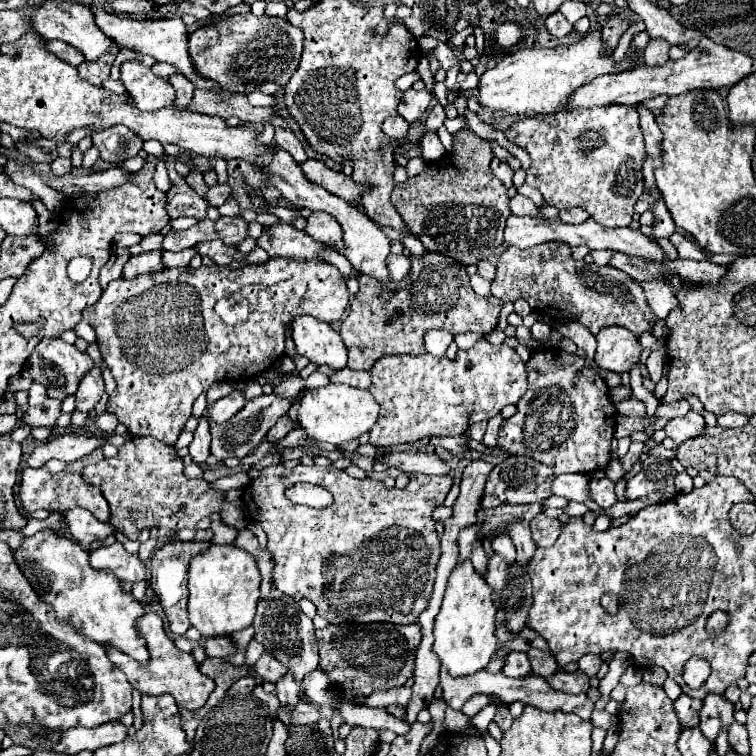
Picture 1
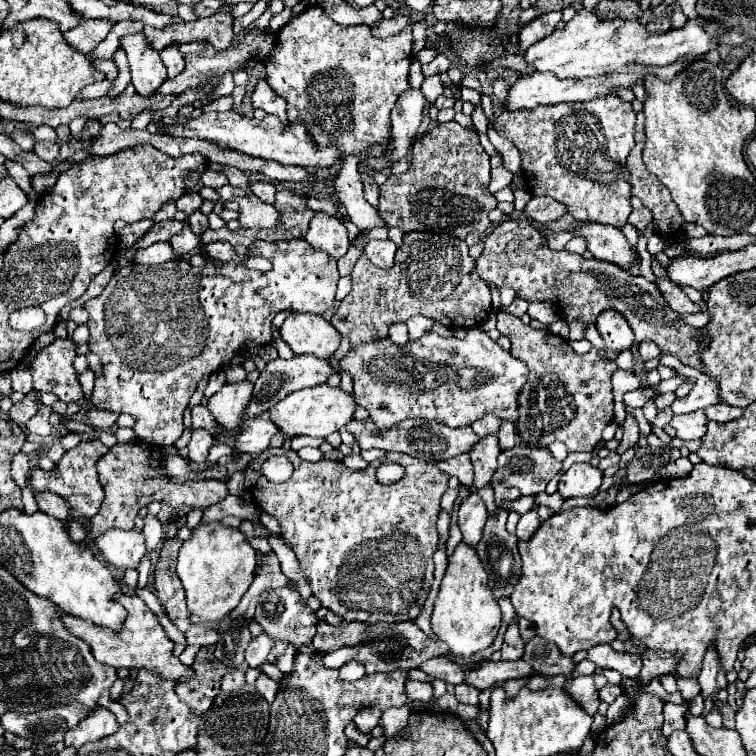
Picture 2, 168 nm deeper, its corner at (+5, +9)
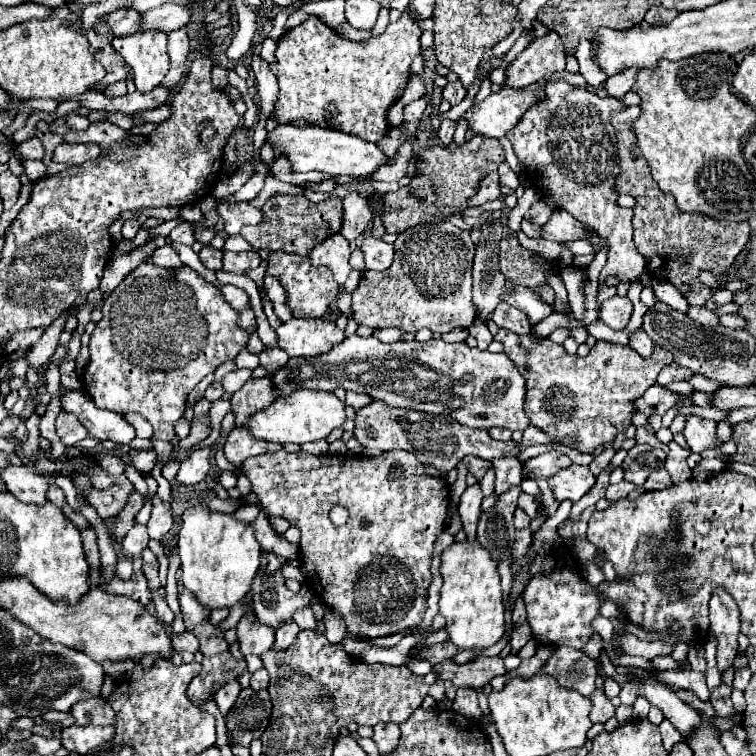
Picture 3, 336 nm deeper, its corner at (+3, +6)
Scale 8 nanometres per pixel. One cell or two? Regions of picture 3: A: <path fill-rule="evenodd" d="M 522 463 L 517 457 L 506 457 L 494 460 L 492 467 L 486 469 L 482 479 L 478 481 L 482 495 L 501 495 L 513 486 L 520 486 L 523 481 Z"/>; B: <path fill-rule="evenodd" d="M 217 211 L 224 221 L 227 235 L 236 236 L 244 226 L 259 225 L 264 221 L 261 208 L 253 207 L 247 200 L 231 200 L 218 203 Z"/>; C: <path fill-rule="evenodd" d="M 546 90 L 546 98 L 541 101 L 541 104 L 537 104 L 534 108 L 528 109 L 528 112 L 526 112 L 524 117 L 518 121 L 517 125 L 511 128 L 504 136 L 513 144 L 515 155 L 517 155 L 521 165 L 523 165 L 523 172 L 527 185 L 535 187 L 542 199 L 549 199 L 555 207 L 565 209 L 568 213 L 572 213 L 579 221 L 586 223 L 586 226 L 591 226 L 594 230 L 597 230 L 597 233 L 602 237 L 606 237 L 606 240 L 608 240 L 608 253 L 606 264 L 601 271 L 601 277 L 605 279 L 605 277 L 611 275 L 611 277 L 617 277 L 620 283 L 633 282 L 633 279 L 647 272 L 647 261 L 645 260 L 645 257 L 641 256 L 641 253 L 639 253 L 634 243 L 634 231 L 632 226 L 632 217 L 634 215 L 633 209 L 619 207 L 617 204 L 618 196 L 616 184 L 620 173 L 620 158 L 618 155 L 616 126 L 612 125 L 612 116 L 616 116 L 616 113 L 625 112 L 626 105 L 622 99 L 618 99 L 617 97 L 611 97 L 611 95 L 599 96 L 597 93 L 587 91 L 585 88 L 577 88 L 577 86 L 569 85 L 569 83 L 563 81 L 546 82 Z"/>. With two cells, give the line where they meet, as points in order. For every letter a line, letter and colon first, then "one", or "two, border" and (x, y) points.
A: two, border (492, 465), (495, 474), (494, 494)
B: one
C: one

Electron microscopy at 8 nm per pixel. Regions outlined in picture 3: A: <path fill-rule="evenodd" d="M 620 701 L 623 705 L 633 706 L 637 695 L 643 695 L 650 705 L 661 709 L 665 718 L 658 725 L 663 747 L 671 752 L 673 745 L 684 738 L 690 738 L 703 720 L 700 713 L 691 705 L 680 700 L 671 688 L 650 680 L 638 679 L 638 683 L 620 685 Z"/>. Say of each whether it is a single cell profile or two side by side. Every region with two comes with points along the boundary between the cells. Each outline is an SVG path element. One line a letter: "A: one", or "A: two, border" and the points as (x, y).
A: two, border (664, 719), (675, 728), (683, 738)

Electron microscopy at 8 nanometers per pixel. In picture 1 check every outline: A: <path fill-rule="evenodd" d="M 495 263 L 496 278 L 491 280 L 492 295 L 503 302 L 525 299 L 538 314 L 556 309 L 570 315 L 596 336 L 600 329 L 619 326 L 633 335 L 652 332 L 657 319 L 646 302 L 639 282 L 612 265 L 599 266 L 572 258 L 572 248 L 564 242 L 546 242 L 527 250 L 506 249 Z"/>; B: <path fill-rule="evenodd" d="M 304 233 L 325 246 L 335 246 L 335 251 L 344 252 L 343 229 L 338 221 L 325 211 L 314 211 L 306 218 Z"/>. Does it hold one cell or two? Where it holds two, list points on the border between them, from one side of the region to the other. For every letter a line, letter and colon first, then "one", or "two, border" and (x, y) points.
A: one
B: one

